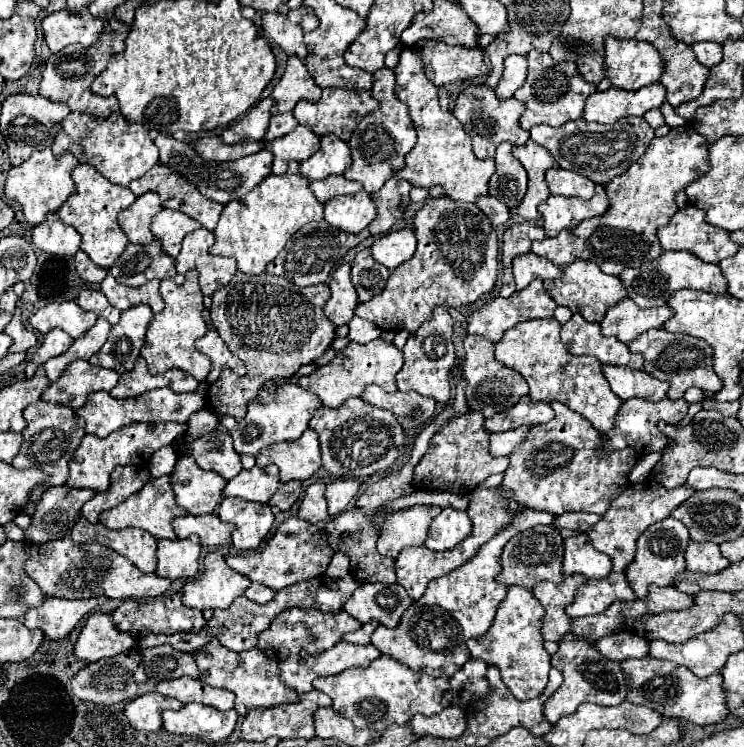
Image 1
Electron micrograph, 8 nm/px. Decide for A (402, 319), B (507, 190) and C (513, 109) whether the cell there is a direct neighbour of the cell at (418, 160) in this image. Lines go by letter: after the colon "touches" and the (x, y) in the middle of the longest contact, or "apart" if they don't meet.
A: touches (458, 200)
B: touches (492, 175)
C: touches (470, 138)

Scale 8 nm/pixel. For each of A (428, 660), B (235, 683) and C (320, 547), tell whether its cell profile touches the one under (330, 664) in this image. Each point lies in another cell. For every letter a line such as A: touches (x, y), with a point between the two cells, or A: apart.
A: touches (376, 647)
B: touches (283, 682)
C: apart

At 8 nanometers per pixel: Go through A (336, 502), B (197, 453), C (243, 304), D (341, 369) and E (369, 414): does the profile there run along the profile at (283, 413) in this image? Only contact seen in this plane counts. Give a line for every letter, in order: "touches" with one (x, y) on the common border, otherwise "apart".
A: apart
B: touches (231, 438)
C: touches (247, 404)
D: touches (311, 392)
E: touches (312, 415)

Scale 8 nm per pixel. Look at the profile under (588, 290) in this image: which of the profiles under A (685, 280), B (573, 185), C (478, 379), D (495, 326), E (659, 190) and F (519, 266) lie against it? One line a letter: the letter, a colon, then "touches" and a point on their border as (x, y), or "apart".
A: touches (623, 286)
B: apart
C: apart
D: touches (548, 295)
E: touches (592, 262)
F: touches (555, 278)

